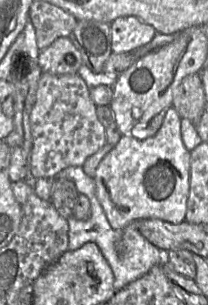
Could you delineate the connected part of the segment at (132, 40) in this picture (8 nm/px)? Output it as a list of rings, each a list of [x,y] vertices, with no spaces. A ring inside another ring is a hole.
[[[134,16],[119,17],[110,23],[113,53],[133,52],[158,34],[154,27]]]

